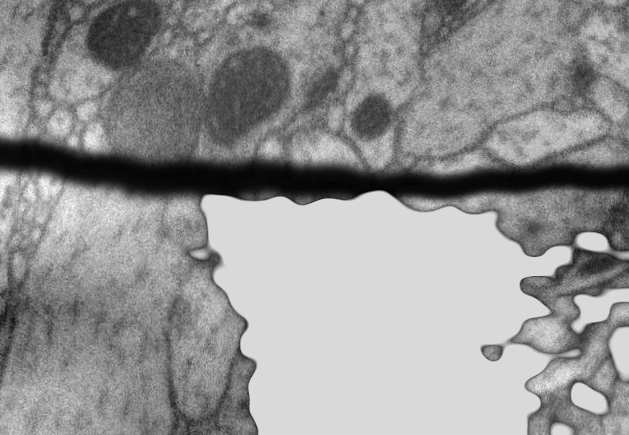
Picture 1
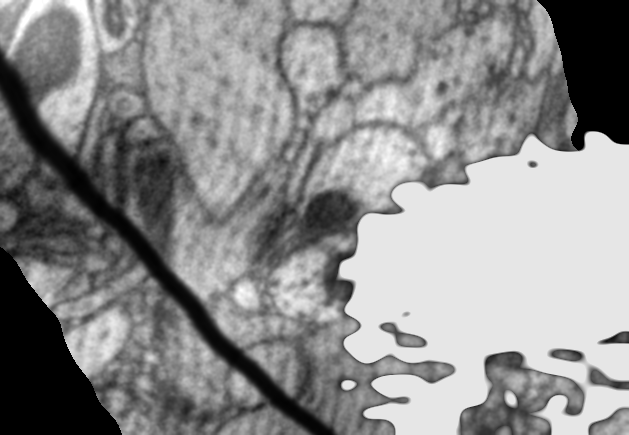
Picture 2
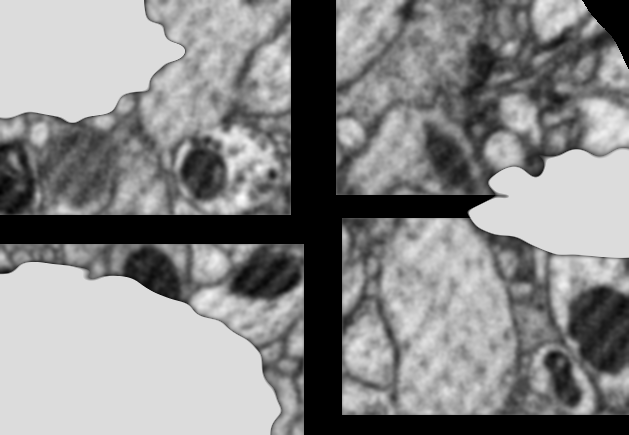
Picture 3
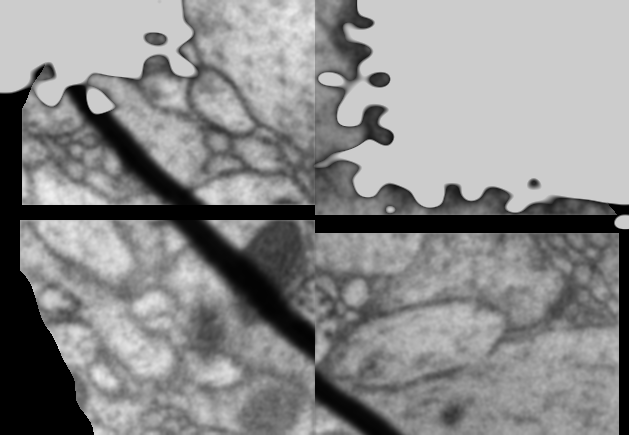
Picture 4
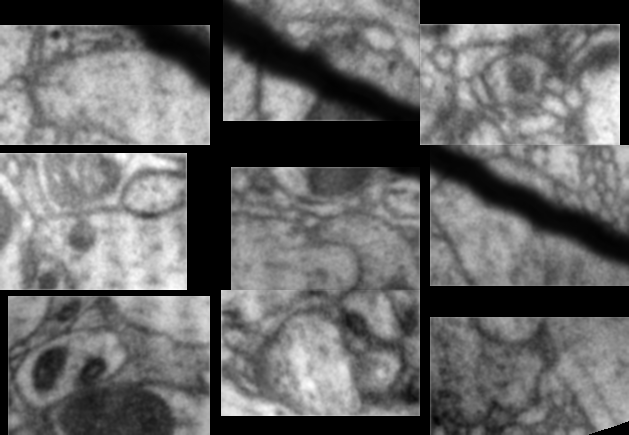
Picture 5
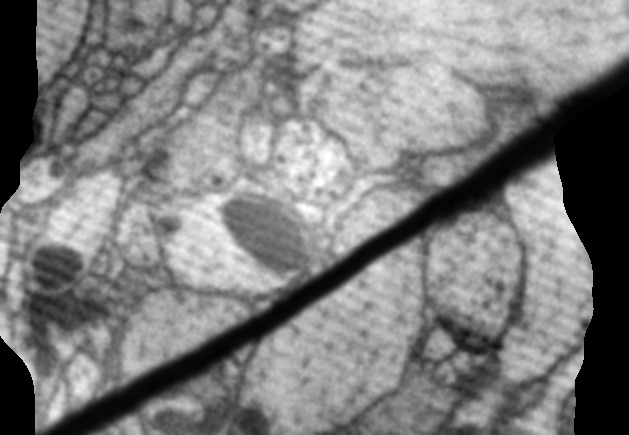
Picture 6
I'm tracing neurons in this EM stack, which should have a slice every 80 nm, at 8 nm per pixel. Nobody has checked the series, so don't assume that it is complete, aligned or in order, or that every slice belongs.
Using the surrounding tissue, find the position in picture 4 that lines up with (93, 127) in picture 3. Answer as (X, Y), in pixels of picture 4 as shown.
(310, 416)

